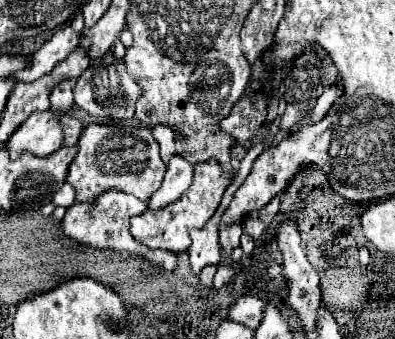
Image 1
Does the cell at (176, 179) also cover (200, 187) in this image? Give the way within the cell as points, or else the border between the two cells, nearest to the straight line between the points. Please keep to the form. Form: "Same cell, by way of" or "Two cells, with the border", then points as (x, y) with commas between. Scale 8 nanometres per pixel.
Two cells, with the border (148, 209), (159, 210), (159, 208), (176, 202), (187, 191), (192, 182), (194, 165)

